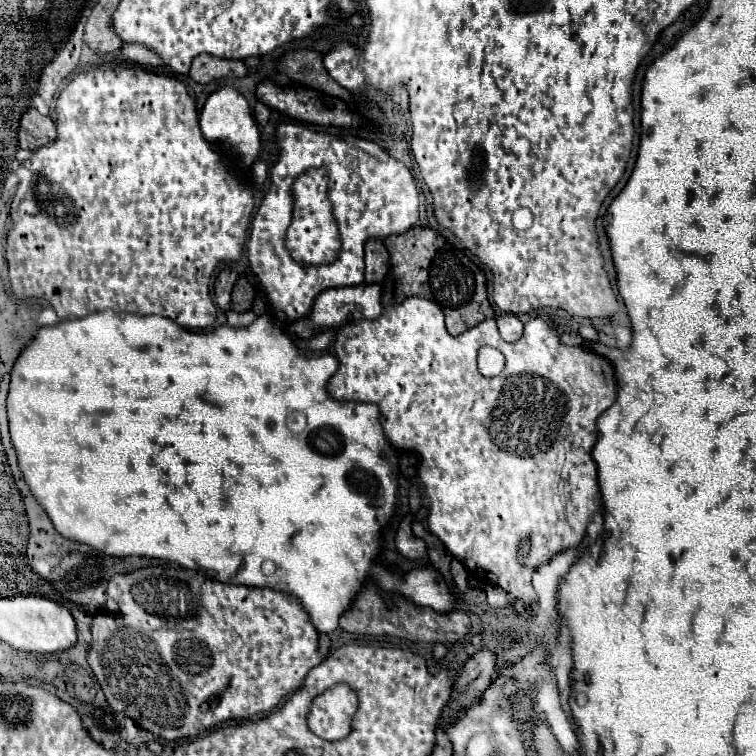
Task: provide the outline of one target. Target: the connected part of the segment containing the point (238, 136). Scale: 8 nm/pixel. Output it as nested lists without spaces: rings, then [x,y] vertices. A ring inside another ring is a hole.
[[[233,87],[217,89],[205,103],[199,117],[201,133],[211,143],[221,143],[231,155],[235,155],[243,165],[251,165],[259,153],[259,129],[251,117],[251,107],[247,99]]]

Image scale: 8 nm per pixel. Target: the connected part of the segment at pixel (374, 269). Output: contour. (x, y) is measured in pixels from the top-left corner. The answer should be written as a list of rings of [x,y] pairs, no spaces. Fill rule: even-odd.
[[[381,239],[365,243],[365,283],[381,283],[389,271],[389,253]]]

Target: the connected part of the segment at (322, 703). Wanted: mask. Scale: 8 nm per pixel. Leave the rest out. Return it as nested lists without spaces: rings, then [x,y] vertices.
[[[337,685],[314,699],[307,715],[307,725],[317,737],[337,741],[349,735],[355,711],[357,693],[349,685]]]

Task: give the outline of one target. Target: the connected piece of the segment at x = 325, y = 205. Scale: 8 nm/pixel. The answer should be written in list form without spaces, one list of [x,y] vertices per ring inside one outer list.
[[[309,169],[297,177],[293,185],[293,219],[286,233],[285,245],[295,261],[303,265],[323,265],[331,263],[341,247],[339,231],[333,219],[332,207],[328,199],[327,173],[323,169]]]

